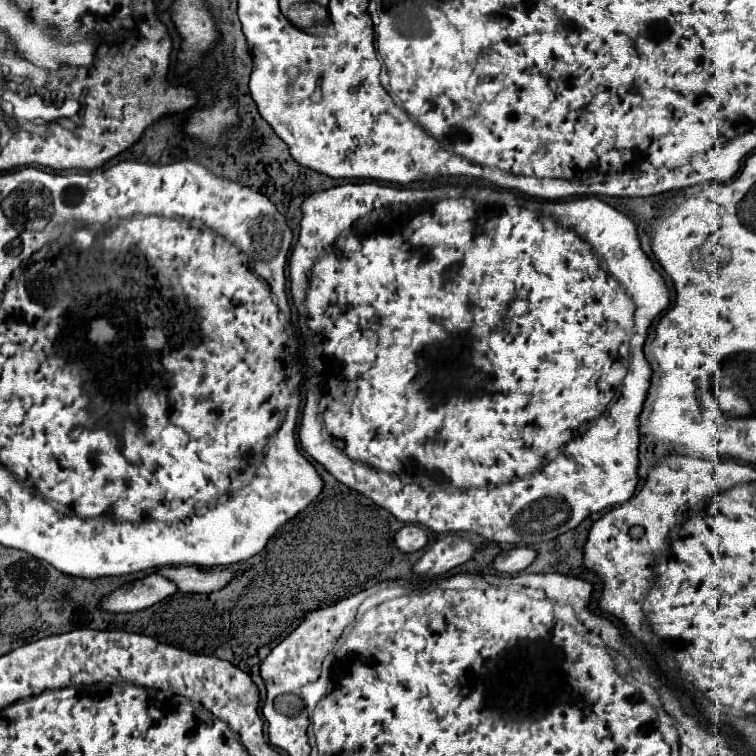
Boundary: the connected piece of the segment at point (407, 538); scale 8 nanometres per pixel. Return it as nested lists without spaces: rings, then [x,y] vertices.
[[[405,525],[395,533],[395,545],[401,553],[415,553],[427,545],[427,533],[417,525]]]

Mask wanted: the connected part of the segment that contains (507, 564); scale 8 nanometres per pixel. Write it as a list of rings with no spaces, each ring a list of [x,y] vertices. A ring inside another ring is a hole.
[[[513,547],[513,549],[507,549],[507,551],[501,551],[491,567],[497,571],[497,573],[519,573],[523,569],[527,569],[535,559],[535,551],[529,549],[529,547]]]

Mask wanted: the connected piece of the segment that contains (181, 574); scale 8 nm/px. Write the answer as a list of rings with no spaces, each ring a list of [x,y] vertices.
[[[163,567],[157,569],[159,575],[171,579],[183,593],[211,593],[225,587],[233,573],[225,569],[203,569],[203,567]]]

